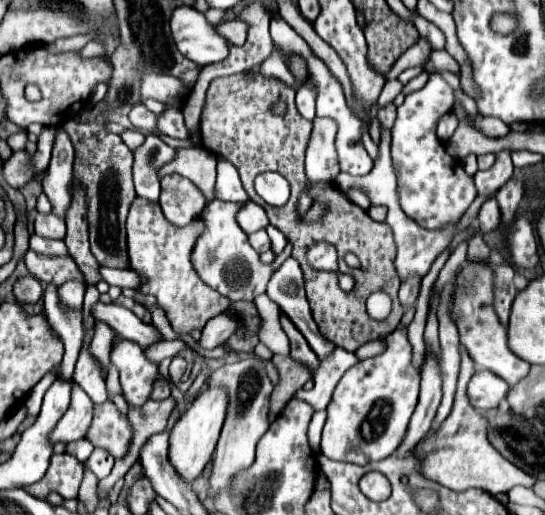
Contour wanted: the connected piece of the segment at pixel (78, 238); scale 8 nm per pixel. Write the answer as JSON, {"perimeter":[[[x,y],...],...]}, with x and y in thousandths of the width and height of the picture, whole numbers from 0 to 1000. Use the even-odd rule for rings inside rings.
{"perimeter":[[[141,369],[130,400],[123,408],[123,458],[119,458],[119,474],[127,482],[130,501],[138,505],[138,513],[145,517],[145,524],[156,532],[160,551],[178,551],[182,540],[182,509],[171,501],[167,485],[163,485],[163,462],[160,462],[160,396],[152,384],[152,373]]]}

